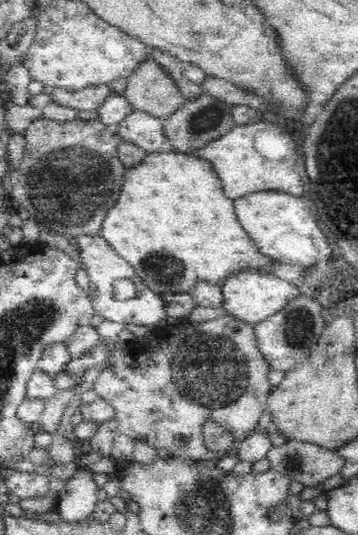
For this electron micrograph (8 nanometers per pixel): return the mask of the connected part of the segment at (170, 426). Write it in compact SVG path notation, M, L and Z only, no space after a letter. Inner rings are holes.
M237 316L167 325L147 347L125 351L123 358L116 363L105 363L100 367L99 376L93 381L92 388L100 397L111 402L117 413L107 423L101 423L99 433L91 437L92 451L105 459L111 457L113 438L125 433L134 440L149 442L151 447L161 453L177 457L220 460L229 455L237 456L241 443L259 427L259 421L269 407L269 397L273 391L273 386L269 383L271 370L273 366L261 352L257 341L255 324ZM207 418L215 418L233 432L235 443L231 450L220 452L205 445L202 425Z

